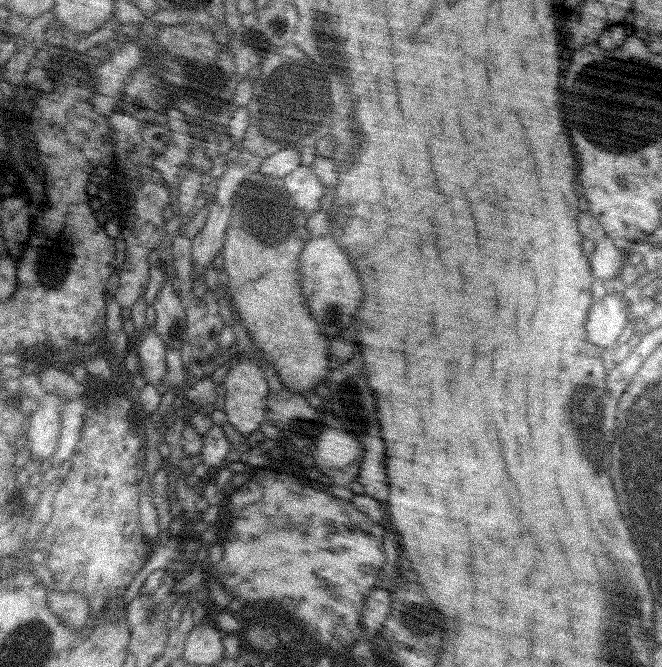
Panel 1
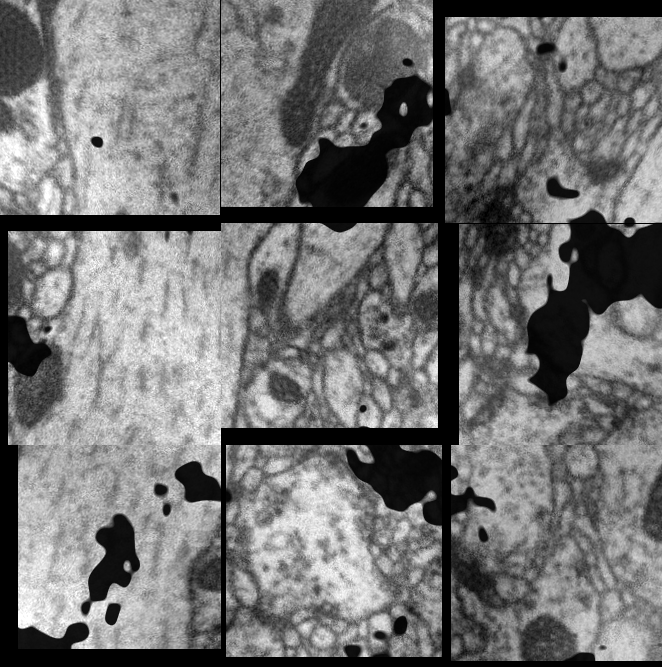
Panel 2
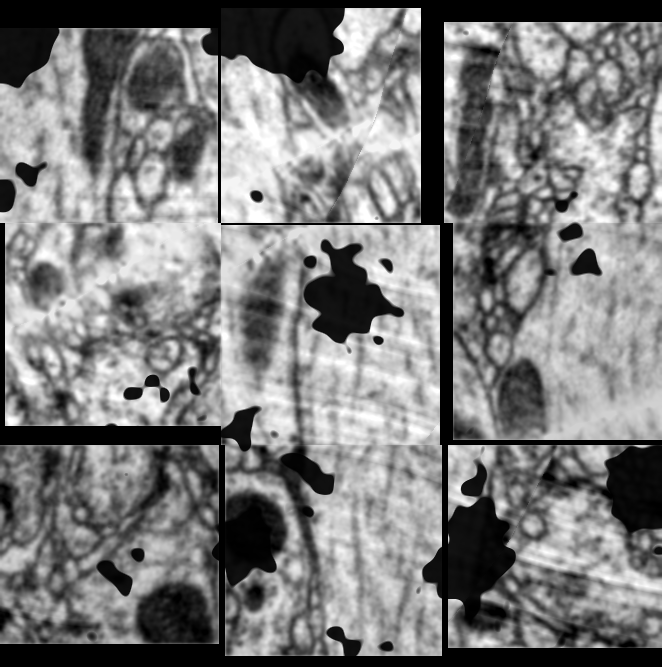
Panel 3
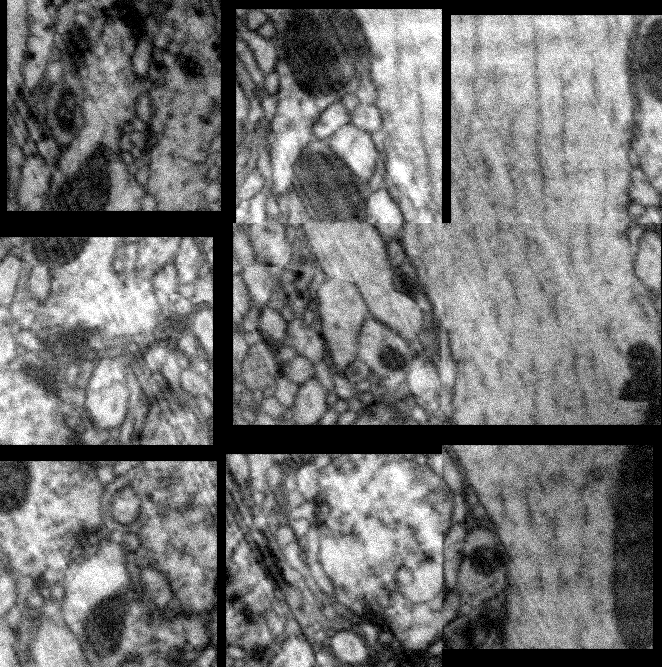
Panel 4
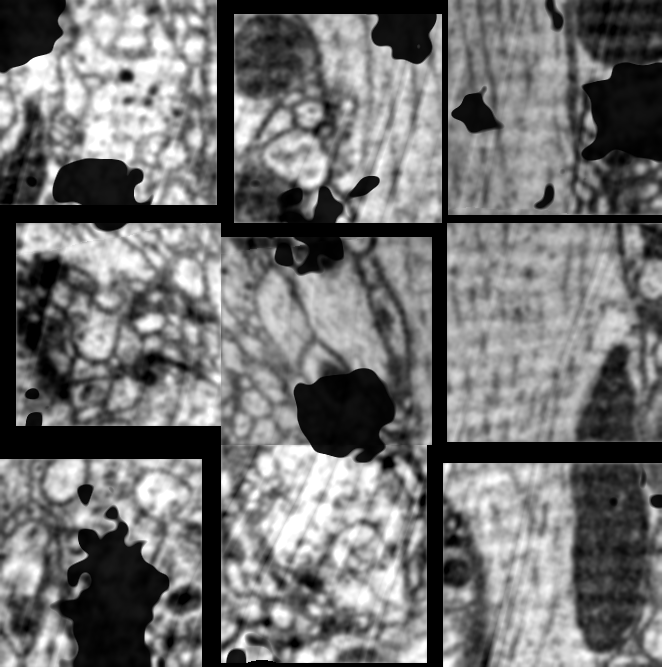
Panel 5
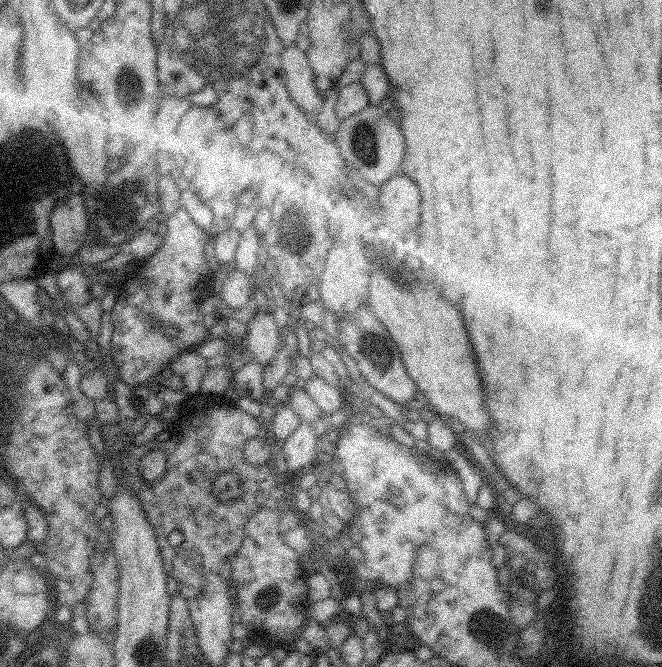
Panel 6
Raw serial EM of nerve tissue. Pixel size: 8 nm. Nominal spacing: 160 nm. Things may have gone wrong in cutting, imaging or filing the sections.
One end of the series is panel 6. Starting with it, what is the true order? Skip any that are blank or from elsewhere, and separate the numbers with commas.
6, 5, 4, 1, 2, 3

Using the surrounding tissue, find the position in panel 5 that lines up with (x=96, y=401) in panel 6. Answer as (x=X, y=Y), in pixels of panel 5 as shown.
(x=56, y=366)

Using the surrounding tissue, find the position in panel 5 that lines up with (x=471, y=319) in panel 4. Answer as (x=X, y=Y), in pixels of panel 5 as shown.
(x=469, y=331)

